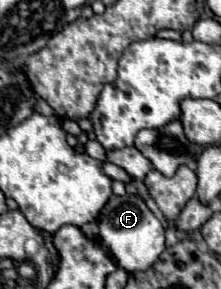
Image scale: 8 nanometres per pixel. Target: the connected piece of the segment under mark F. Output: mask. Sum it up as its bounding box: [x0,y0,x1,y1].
[98,193,166,273]

